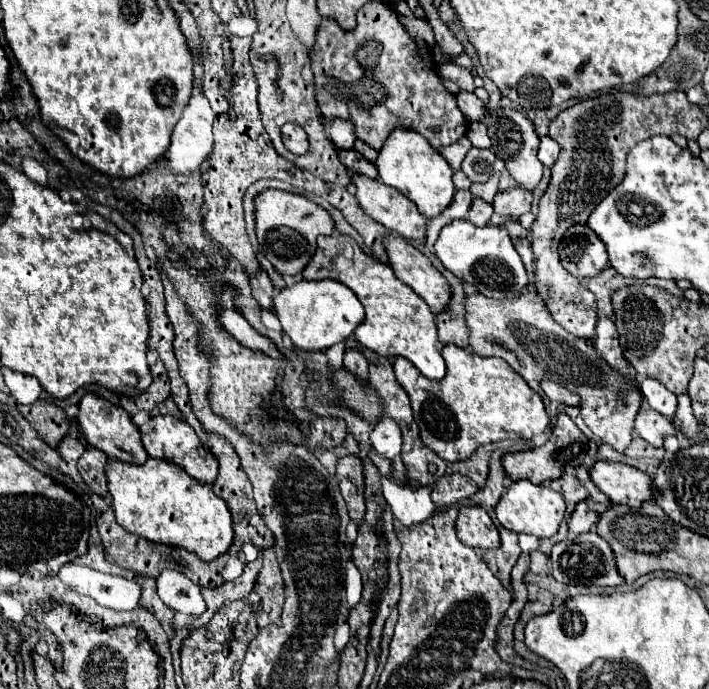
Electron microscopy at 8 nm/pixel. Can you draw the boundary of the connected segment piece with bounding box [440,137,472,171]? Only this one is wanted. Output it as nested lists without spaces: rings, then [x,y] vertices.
[[[462,137],[462,141],[456,141],[454,145],[450,145],[446,149],[440,149],[440,153],[446,157],[446,161],[450,163],[450,167],[456,171],[456,169],[460,169],[460,163],[466,157],[466,151],[470,147],[472,147],[472,143],[468,141],[468,137]]]

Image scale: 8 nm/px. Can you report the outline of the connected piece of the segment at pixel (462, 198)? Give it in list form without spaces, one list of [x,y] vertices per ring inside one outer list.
[[[456,191],[452,203],[434,219],[428,219],[428,237],[426,237],[426,245],[432,249],[432,245],[436,243],[436,231],[442,229],[444,225],[448,225],[454,219],[464,219],[468,209],[472,203],[472,193],[470,191]]]

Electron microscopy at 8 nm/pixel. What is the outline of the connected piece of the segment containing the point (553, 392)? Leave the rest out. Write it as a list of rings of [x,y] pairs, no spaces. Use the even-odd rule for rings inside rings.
[[[544,379],[540,385],[542,385],[542,391],[548,395],[550,401],[564,403],[564,405],[578,405],[578,395],[570,393],[566,387],[562,387],[554,381],[548,381],[548,379]]]

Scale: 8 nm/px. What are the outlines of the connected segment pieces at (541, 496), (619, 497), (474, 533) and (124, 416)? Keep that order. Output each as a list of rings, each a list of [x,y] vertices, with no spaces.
[[[514,481],[496,505],[496,517],[508,531],[528,533],[542,539],[552,537],[558,531],[558,525],[564,519],[564,511],[566,511],[566,505],[560,493],[544,485],[534,485],[530,481]]]
[[[596,461],[588,473],[592,483],[608,495],[612,503],[638,507],[642,501],[652,499],[652,479],[632,465],[618,461]]]
[[[478,505],[460,507],[456,533],[464,545],[474,549],[494,549],[500,545],[498,529],[494,527],[490,515]]]
[[[86,393],[78,405],[76,423],[78,423],[82,439],[90,447],[104,451],[108,459],[116,459],[116,461],[124,461],[124,463],[132,463],[132,465],[144,465],[146,463],[148,455],[142,449],[140,431],[136,429],[136,425],[132,423],[130,415],[124,409],[120,409],[120,407],[100,399],[100,397],[94,397],[92,393]]]

